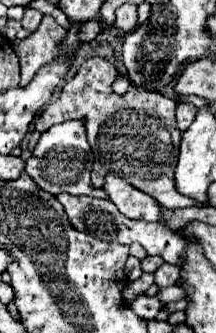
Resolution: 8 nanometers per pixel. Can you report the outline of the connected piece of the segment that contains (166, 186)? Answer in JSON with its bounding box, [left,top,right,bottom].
[35,58,199,208]

